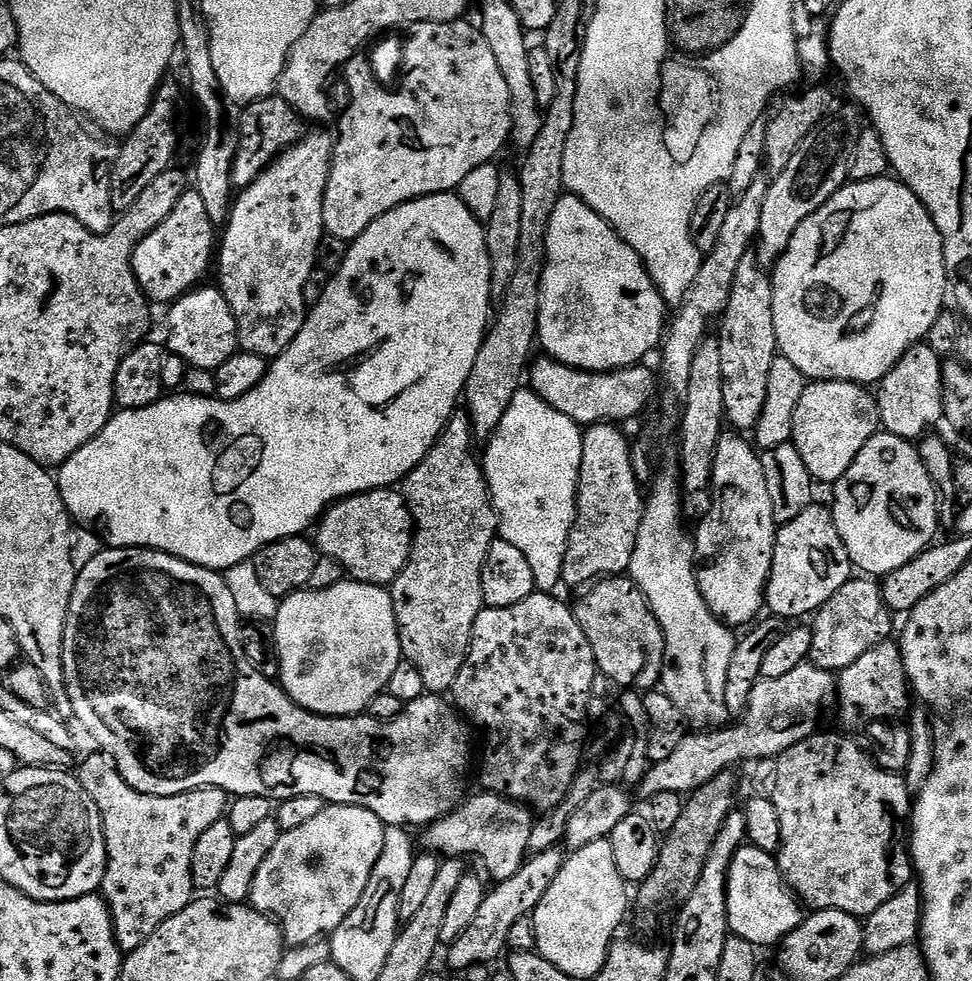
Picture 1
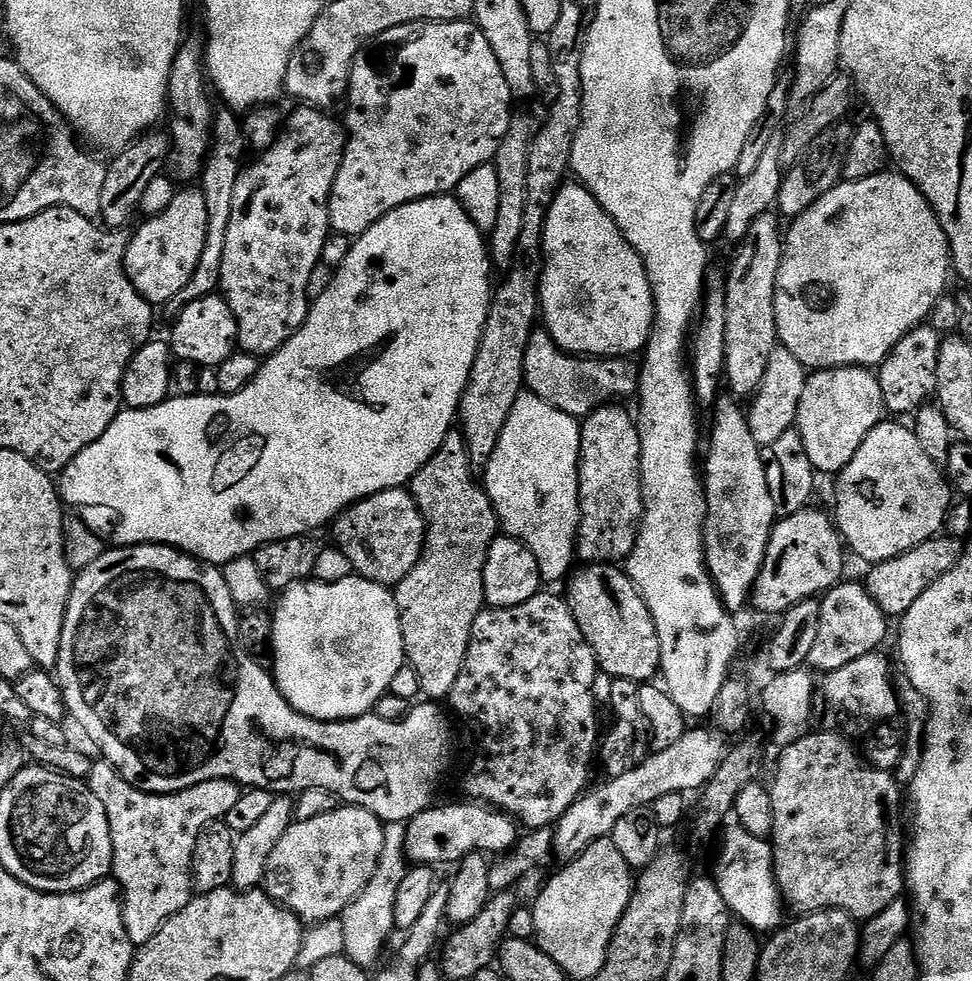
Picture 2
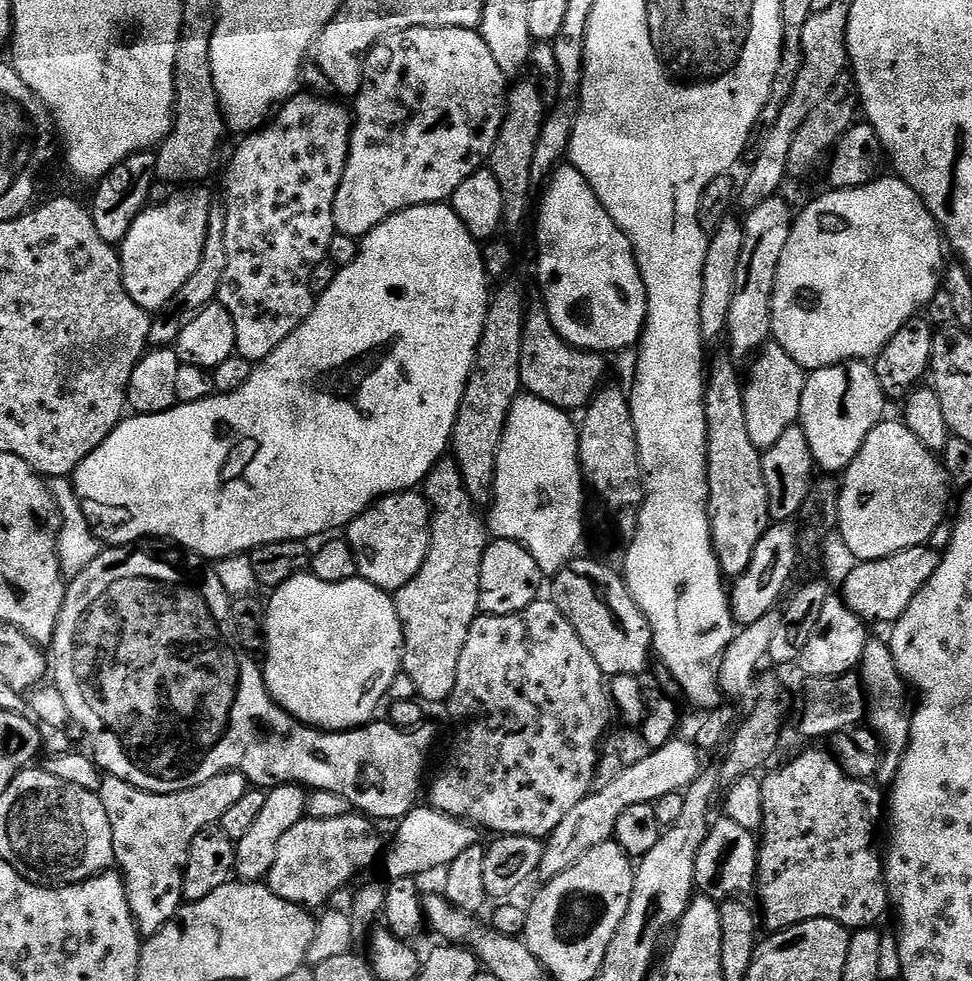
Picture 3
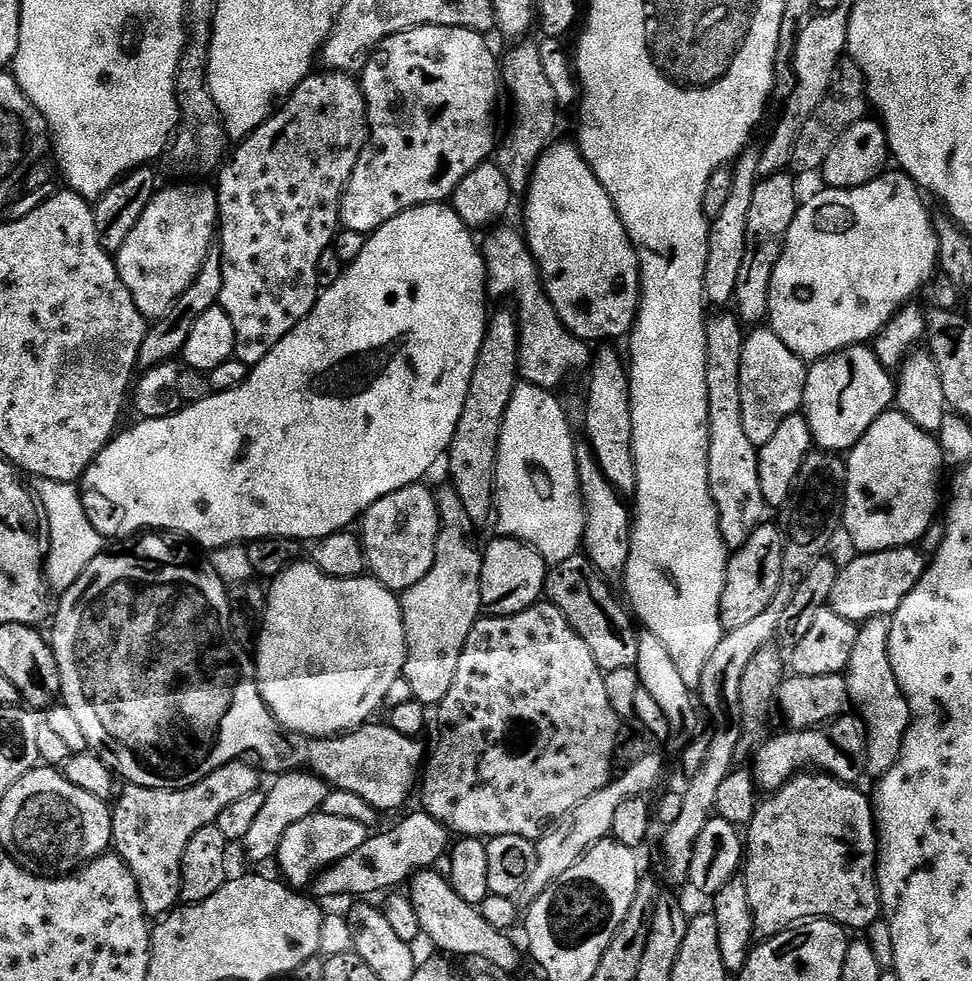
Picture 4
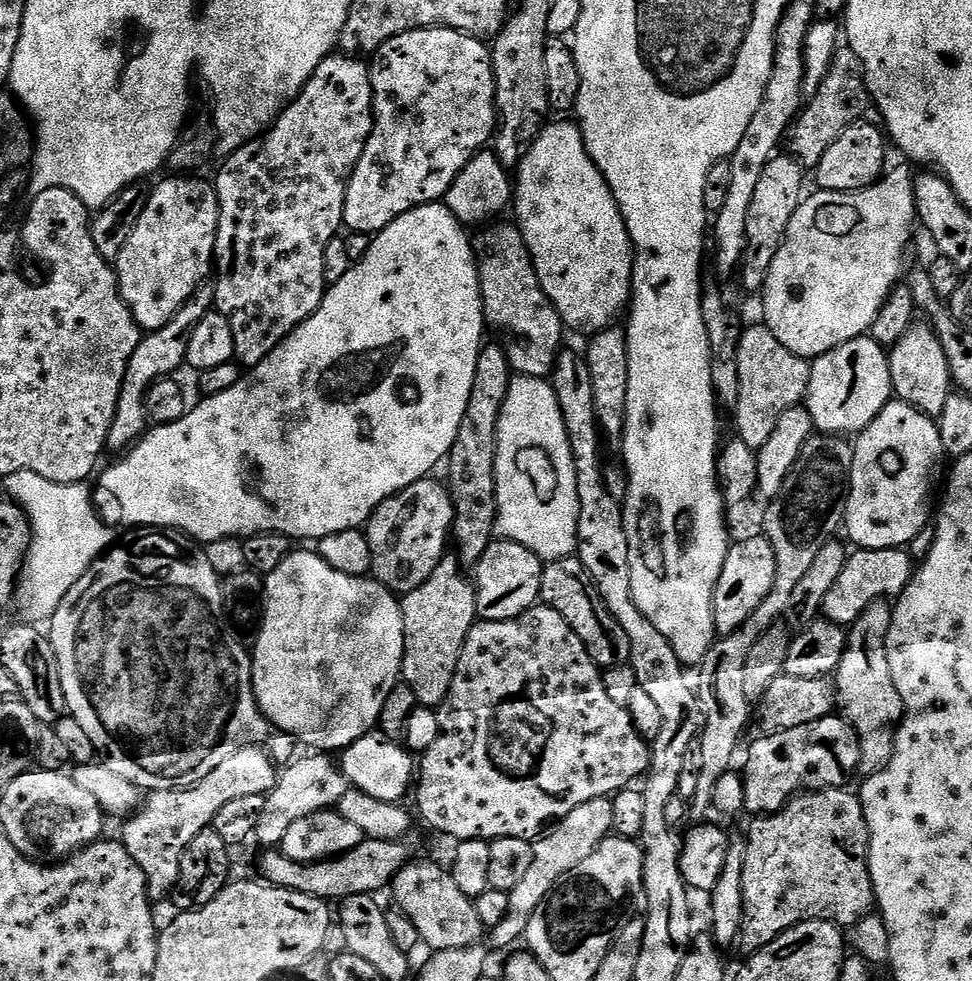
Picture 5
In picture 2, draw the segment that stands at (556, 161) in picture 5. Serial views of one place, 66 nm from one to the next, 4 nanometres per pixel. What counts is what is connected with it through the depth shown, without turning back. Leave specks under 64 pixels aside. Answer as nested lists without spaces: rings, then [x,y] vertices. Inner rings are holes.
[[[565,182],[558,190],[554,202],[550,206],[550,214],[546,214],[546,226],[544,227],[544,269],[540,275],[540,311],[542,313],[543,327],[552,335],[552,340],[564,352],[571,352],[573,356],[585,358],[632,358],[632,355],[643,353],[648,347],[648,339],[652,334],[652,323],[656,317],[656,303],[652,297],[652,287],[648,281],[648,275],[644,269],[644,263],[639,254],[626,242],[626,238],[618,230],[618,226],[606,214],[606,210],[600,205],[587,188],[579,182]]]

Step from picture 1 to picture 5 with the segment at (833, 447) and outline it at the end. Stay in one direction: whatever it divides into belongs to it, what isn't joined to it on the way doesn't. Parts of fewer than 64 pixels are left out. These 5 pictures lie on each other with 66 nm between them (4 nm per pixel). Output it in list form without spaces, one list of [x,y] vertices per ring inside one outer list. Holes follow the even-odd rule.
[[[871,335],[859,336],[826,354],[815,357],[810,367],[812,373],[808,383],[806,407],[812,419],[813,429],[817,433],[842,437],[847,437],[848,432],[859,434],[866,426],[870,426],[870,422],[874,422],[874,418],[888,405],[888,401],[893,399],[888,352],[883,345],[872,339]]]

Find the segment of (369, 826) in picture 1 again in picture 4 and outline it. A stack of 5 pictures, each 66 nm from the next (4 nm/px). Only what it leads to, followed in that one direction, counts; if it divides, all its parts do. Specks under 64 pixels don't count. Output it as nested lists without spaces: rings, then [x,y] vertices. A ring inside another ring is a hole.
[[[317,810],[312,815],[302,818],[302,822],[294,822],[294,826],[286,830],[274,857],[275,863],[280,863],[279,875],[288,887],[297,890],[307,889],[307,884],[309,887],[324,869],[337,864],[347,855],[354,854],[354,850],[358,850],[358,846],[362,846],[362,842],[366,842],[369,835],[369,829],[365,825],[350,818],[334,818],[323,810]]]

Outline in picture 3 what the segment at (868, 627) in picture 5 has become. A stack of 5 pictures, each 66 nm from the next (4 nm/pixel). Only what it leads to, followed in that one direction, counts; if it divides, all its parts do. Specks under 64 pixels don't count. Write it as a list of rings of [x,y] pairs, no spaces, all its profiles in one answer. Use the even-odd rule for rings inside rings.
[[[876,638],[869,639],[864,653],[860,658],[858,669],[861,684],[867,699],[870,701],[870,711],[866,720],[873,732],[880,739],[882,755],[880,768],[876,771],[874,780],[877,785],[891,785],[892,779],[898,774],[902,758],[910,746],[910,730],[912,729],[912,714],[914,704],[908,701],[909,685],[906,683],[899,670],[896,669],[894,654],[887,643],[884,644]]]

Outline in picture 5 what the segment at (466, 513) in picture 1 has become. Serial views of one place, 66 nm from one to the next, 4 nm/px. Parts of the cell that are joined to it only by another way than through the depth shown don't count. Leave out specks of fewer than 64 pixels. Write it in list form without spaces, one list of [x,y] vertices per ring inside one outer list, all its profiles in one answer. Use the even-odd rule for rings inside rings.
[[[445,554],[434,566],[434,574],[422,582],[414,590],[403,593],[400,600],[400,613],[402,614],[402,626],[404,627],[404,657],[400,674],[403,683],[410,690],[414,690],[414,698],[417,705],[425,708],[439,709],[441,702],[452,685],[452,679],[458,666],[458,658],[462,654],[462,646],[470,634],[470,630],[478,623],[476,615],[476,590],[471,579],[466,577],[465,569],[461,567],[455,555]]]

